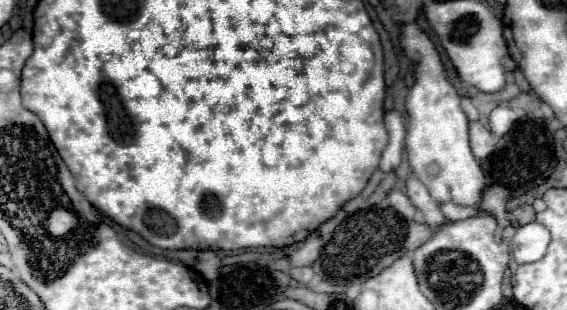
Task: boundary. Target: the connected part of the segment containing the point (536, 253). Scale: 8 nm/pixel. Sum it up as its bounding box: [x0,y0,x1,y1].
[511,222,551,264]

